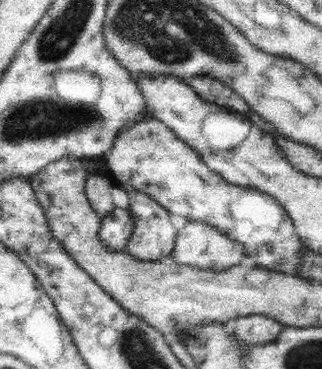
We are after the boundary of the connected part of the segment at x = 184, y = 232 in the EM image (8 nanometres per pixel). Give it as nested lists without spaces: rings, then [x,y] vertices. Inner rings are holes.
[[[200,221],[187,222],[182,230],[177,232],[174,250],[170,252],[170,259],[178,264],[186,264],[202,269],[226,270],[246,258],[246,249],[242,243],[230,239],[220,229]]]

